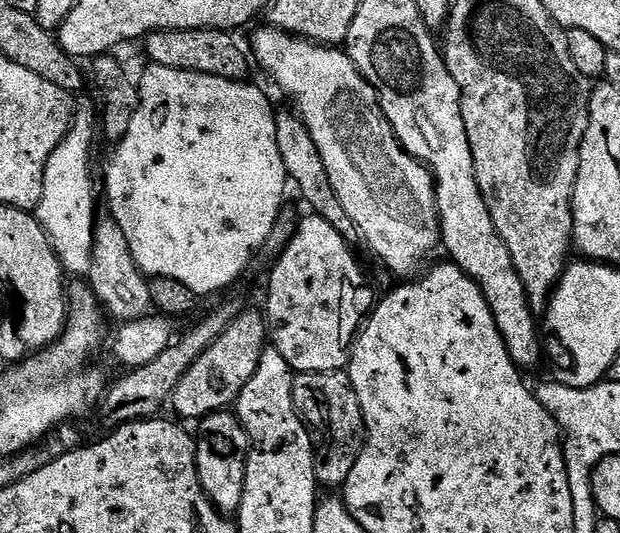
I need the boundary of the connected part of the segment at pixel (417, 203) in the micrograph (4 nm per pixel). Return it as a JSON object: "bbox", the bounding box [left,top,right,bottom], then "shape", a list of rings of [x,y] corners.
{"bbox":[252,26,442,278],"shape":[[[264,26],[265,28],[261,28],[258,30],[257,33],[253,36],[253,52],[252,55],[255,57],[257,55],[257,60],[259,63],[262,64],[263,67],[265,67],[265,72],[267,75],[270,76],[271,79],[274,80],[275,83],[278,84],[279,87],[282,88],[283,91],[286,92],[287,95],[289,95],[289,100],[292,105],[292,107],[295,109],[298,116],[300,116],[301,120],[305,123],[307,126],[307,130],[311,130],[311,138],[315,138],[315,146],[319,146],[319,154],[323,158],[323,166],[327,166],[327,178],[330,179],[331,187],[333,190],[335,190],[335,195],[337,198],[339,198],[340,205],[343,206],[343,211],[345,213],[345,220],[348,221],[348,223],[353,223],[355,227],[357,227],[357,232],[359,235],[362,236],[363,239],[365,239],[366,246],[375,254],[378,256],[379,259],[382,260],[383,263],[386,264],[386,266],[397,276],[397,278],[409,278],[412,276],[409,276],[412,274],[412,272],[420,273],[422,271],[421,263],[424,262],[425,259],[428,258],[429,255],[432,254],[433,251],[436,250],[436,248],[440,249],[442,247],[442,240],[441,240],[441,215],[439,214],[439,210],[437,209],[437,186],[433,183],[433,173],[429,171],[428,168],[425,167],[424,164],[421,163],[421,161],[417,160],[415,157],[413,157],[407,149],[401,145],[399,142],[399,138],[395,135],[393,132],[393,127],[391,126],[391,122],[387,122],[387,118],[383,114],[383,110],[381,109],[380,104],[377,103],[377,91],[373,89],[373,87],[370,86],[370,84],[367,82],[367,78],[363,78],[363,74],[359,71],[359,69],[355,66],[355,62],[353,59],[350,58],[348,51],[342,50],[340,47],[337,46],[326,46],[323,44],[314,44],[311,40],[302,40],[300,36],[292,36],[290,32],[284,32],[281,28],[275,28],[272,26]]]}

